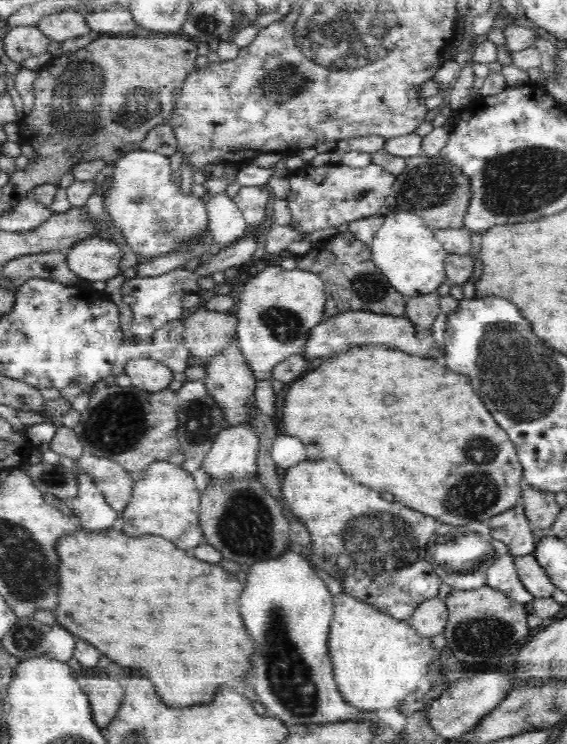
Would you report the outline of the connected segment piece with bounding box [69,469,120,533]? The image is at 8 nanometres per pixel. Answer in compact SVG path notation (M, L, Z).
M73 469L78 480L77 495L69 501L74 516L78 518L79 526L88 532L104 532L112 529L114 520L120 516L112 506L106 502L94 480L84 471Z

